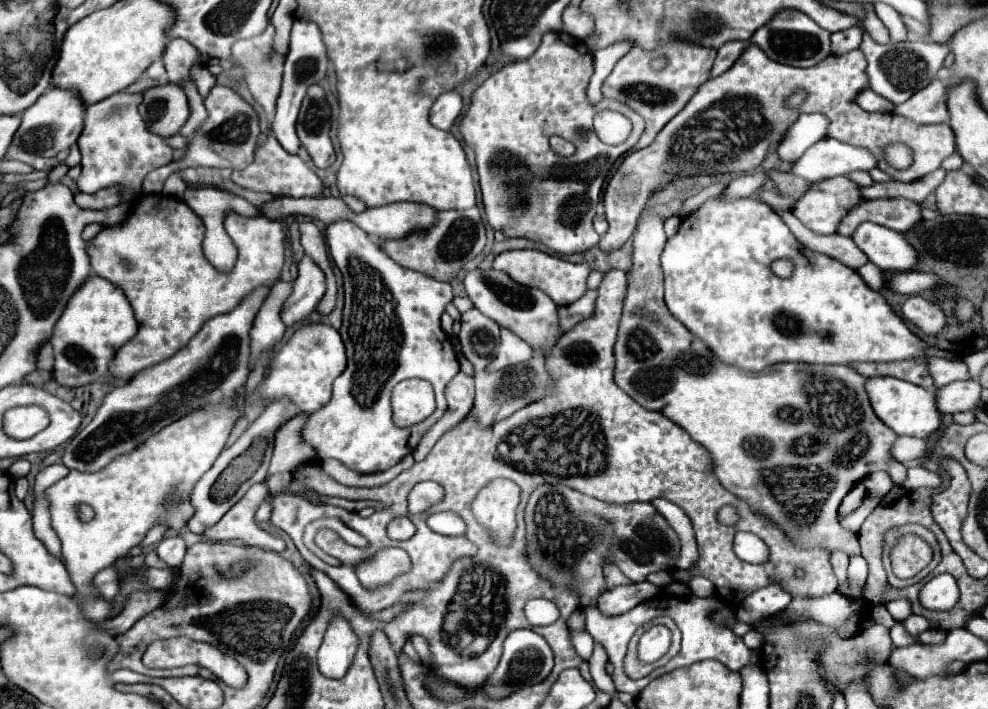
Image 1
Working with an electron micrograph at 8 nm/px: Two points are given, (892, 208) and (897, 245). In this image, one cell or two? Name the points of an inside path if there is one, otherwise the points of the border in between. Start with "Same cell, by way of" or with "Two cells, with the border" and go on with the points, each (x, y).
Two cells, with the border (852, 237), (855, 234), (855, 231), (863, 223), (866, 222), (876, 223), (877, 225), (887, 227), (887, 229), (897, 231), (897, 233), (905, 234)

